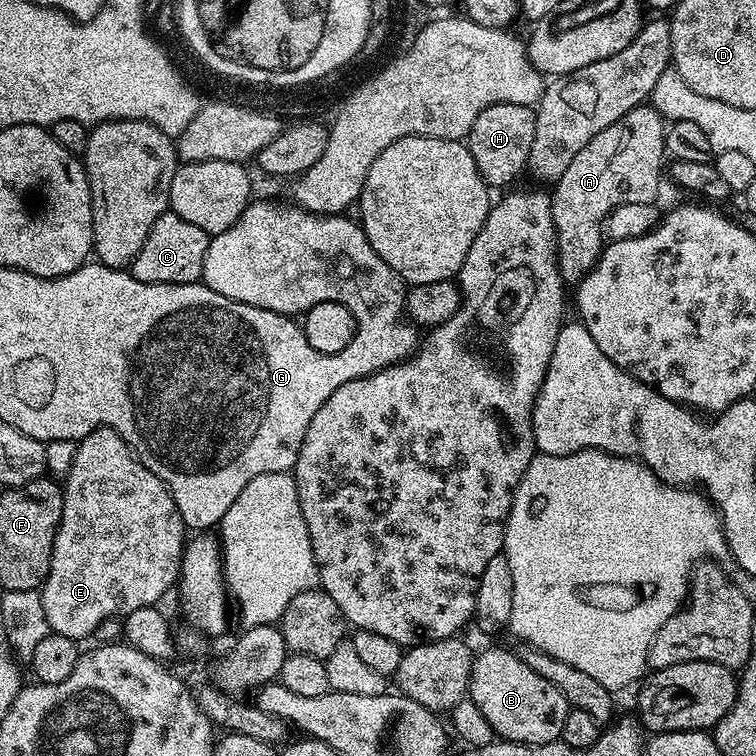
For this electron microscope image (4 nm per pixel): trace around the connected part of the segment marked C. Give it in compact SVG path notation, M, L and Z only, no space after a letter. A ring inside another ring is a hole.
M171 210L163 212L150 226L150 234L146 234L146 242L142 242L142 250L130 265L132 276L138 282L147 284L194 284L204 275L206 262L206 246L209 235L198 226L186 222L176 212Z

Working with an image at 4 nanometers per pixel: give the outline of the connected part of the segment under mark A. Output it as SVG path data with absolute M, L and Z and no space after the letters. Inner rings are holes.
M641 106L630 110L618 122L606 126L602 134L594 134L586 147L574 159L570 166L562 174L562 178L554 181L551 189L552 213L554 214L554 226L556 227L556 261L560 267L560 276L565 285L575 286L580 279L596 264L601 252L606 247L604 234L604 219L612 213L613 208L622 206L626 202L653 203L660 192L660 172L666 168L666 153L664 151L664 134L666 121L655 108Z

